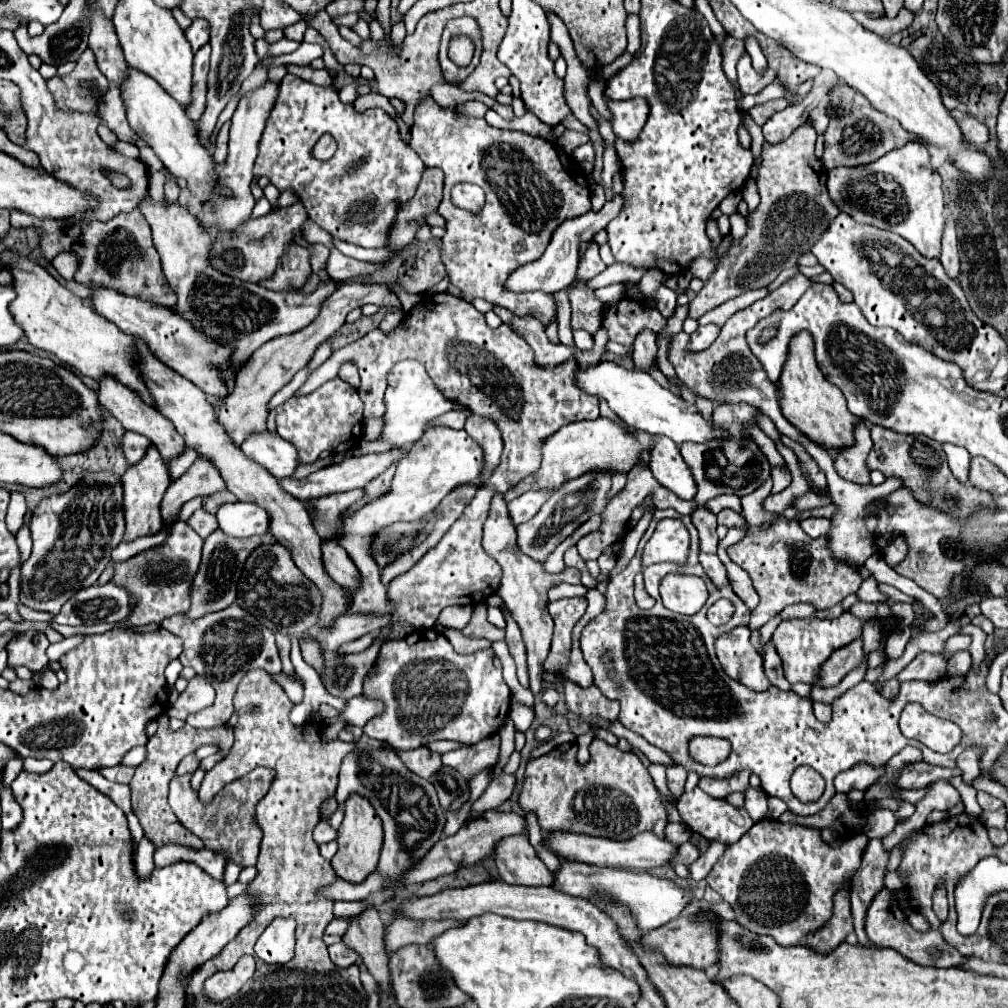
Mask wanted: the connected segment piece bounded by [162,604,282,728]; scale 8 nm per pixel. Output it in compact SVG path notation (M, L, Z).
M238 604L228 606L222 612L212 612L202 620L186 620L180 616L170 616L170 620L162 622L162 628L182 638L184 650L178 656L184 666L192 666L200 676L204 676L212 688L216 690L216 702L210 708L204 708L192 716L188 716L188 724L196 728L214 728L222 726L230 720L234 708L232 698L238 688L238 682L244 674L254 666L264 666L270 672L270 666L282 666L278 658L274 632L268 630L262 622L242 610Z

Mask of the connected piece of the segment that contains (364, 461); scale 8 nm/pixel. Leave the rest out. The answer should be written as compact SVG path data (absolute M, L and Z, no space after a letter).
M392 448L384 454L366 454L366 456L352 456L342 460L340 464L332 464L326 466L318 472L312 472L310 476L302 478L302 480L294 480L294 478L282 478L280 484L282 488L286 488L286 492L290 492L296 500L306 502L312 498L320 498L320 496L328 496L328 494L336 494L336 492L348 492L354 488L364 488L368 482L372 482L376 476L380 476L390 464L398 462L402 456L406 456L410 448Z

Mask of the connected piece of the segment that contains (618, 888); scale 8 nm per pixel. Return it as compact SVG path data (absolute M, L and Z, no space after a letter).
M570 862L562 864L562 870L554 874L558 880L558 890L566 892L570 896L596 896L598 892L606 892L614 896L616 900L622 900L630 910L634 910L634 916L638 916L638 926L644 932L650 932L654 928L660 928L668 924L670 920L678 918L680 912L692 902L692 890L678 886L674 880L668 878L658 878L648 872L630 872L622 868L598 868L598 866L588 866L580 862Z

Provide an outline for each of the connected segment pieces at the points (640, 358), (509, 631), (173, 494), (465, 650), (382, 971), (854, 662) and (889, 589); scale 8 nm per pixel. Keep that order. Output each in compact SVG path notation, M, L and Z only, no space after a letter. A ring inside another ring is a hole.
M640 332L634 342L634 368L640 372L650 372L656 368L656 336L650 332Z
M504 612L506 616L506 642L508 642L508 648L510 648L510 654L518 666L518 680L524 688L528 688L528 668L526 668L526 650L524 650L524 642L522 642L522 636L520 636L520 630L516 628L516 624L512 622L512 616L508 612Z
M196 460L188 468L188 472L184 472L166 490L166 496L162 500L162 522L164 522L166 534L170 536L170 528L178 520L178 512L188 500L196 496L204 498L224 488L226 484L222 484L222 476L214 472L214 464L206 464L206 460Z
M444 630L444 636L448 636L450 644L452 644L454 650L460 652L460 654L470 654L470 652L476 652L476 650L482 650L482 648L488 648L488 646L490 646L488 640L468 638L468 636L464 636L462 632L458 632L458 630Z
M366 910L364 916L350 920L348 932L344 934L342 940L346 942L346 946L350 946L362 956L362 962L372 974L378 988L382 992L388 992L390 990L390 968L388 968L390 954L386 952L386 946L384 946L384 924L378 918L376 910Z
M856 640L854 644L848 644L846 648L840 648L838 652L834 652L820 670L818 676L818 686L828 688L828 686L836 686L852 668L856 668L862 660L864 652L862 652L862 640Z
M880 584L880 590L882 590L882 592L886 592L886 594L890 596L890 600L886 602L888 606L894 606L896 602L910 602L910 596L904 596L904 594L902 594L900 590L894 588L894 586Z

